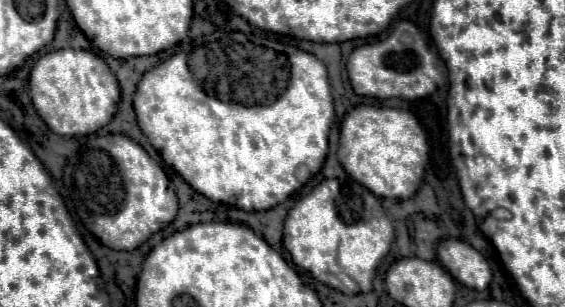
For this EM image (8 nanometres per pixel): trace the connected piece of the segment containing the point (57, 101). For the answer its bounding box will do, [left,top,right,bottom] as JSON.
[29,50,119,138]

